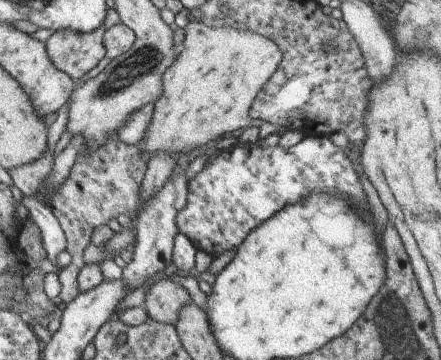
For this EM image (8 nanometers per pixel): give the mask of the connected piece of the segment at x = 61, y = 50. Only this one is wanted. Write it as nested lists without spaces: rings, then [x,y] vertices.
[[[104,24],[86,33],[56,30],[45,41],[45,50],[54,67],[75,81],[105,56],[101,40],[104,32]]]

